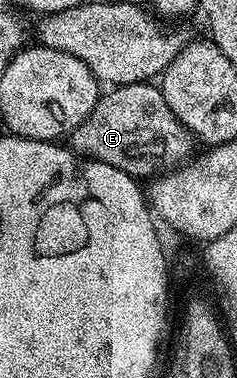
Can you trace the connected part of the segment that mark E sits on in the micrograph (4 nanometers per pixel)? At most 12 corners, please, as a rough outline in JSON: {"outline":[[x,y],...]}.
{"outline":[[105,90],[71,131],[81,159],[150,177],[194,136],[163,90]]}

